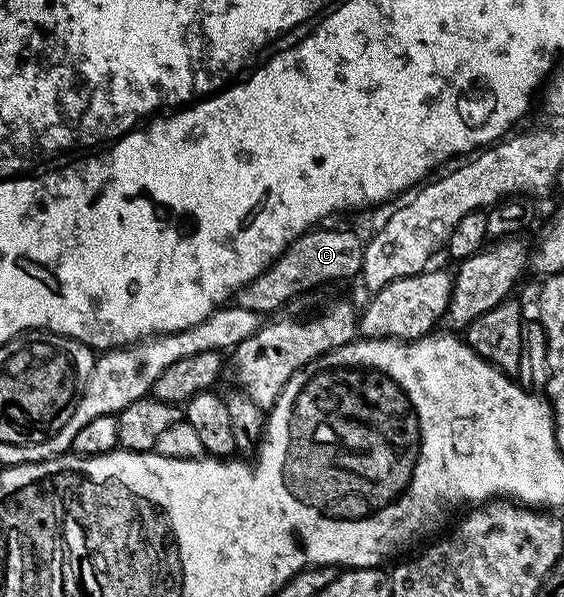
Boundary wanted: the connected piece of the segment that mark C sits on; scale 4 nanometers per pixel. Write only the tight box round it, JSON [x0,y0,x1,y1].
[236,227,366,315]

